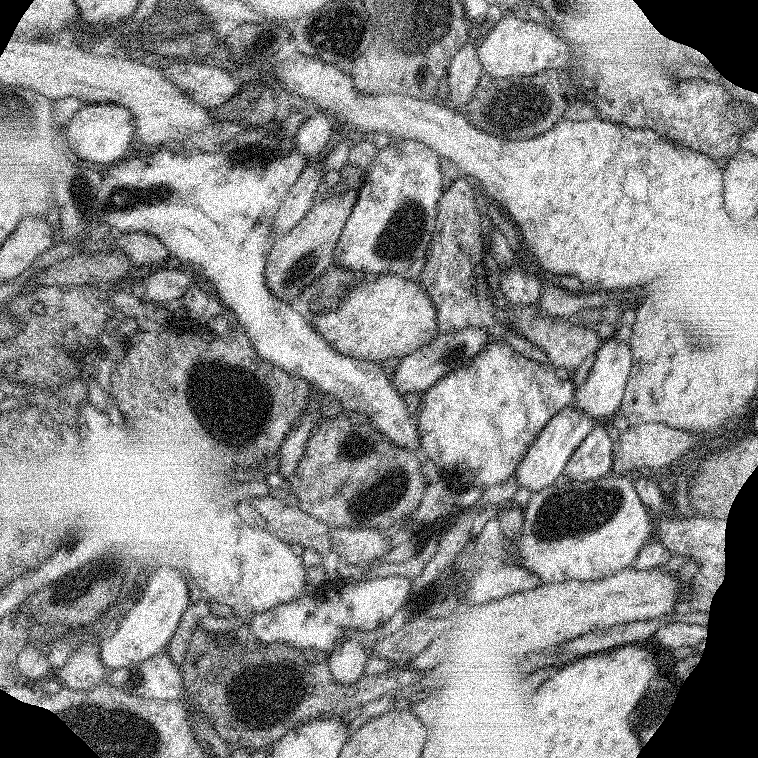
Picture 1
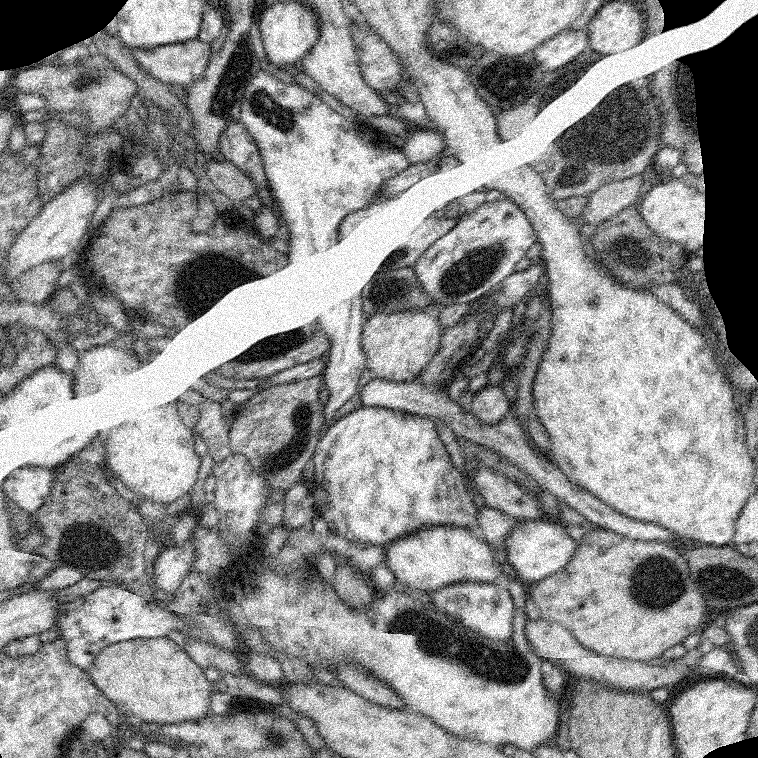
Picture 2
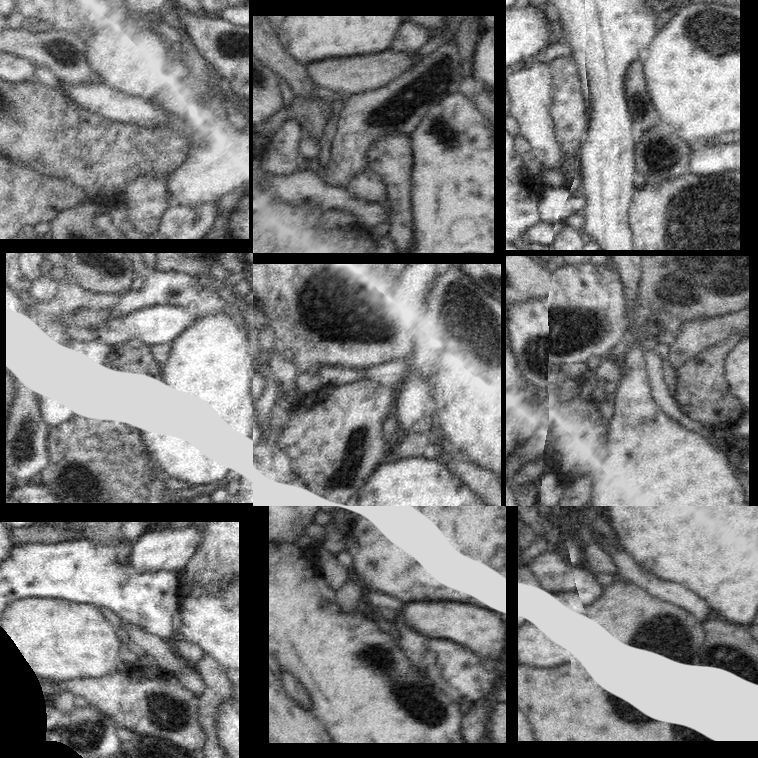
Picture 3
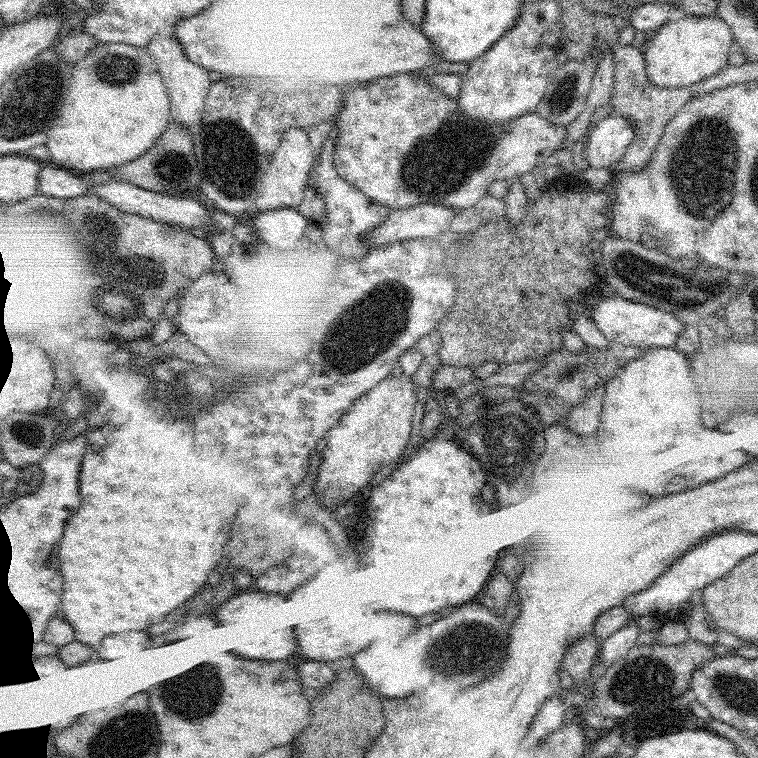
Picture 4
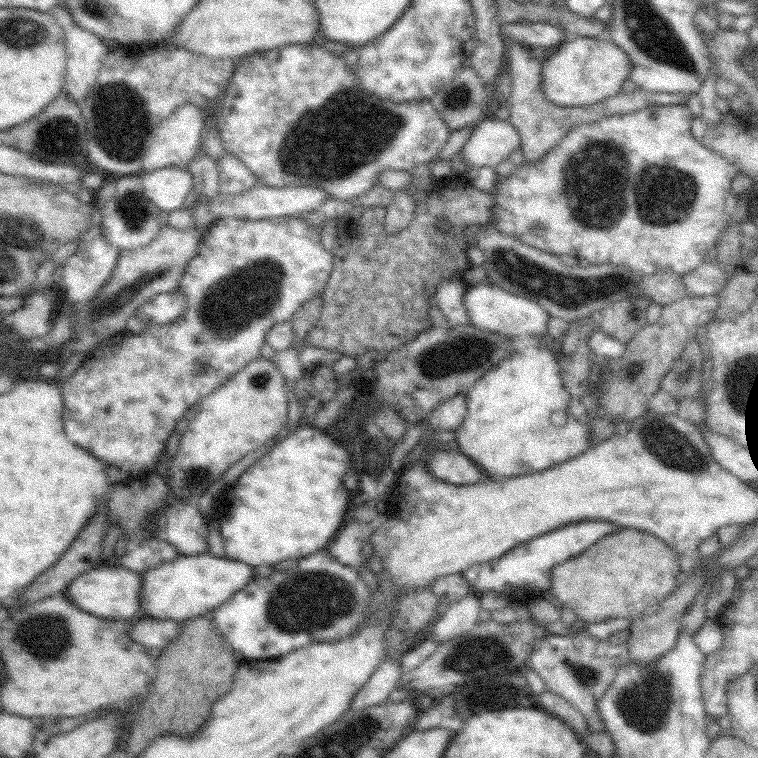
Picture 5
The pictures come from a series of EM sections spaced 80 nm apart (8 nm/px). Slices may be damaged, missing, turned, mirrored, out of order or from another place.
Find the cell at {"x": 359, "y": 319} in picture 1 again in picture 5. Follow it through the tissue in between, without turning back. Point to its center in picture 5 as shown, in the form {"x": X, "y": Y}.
{"x": 251, "y": 408}

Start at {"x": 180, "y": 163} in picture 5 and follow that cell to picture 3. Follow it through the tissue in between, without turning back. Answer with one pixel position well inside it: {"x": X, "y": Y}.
{"x": 530, "y": 88}

